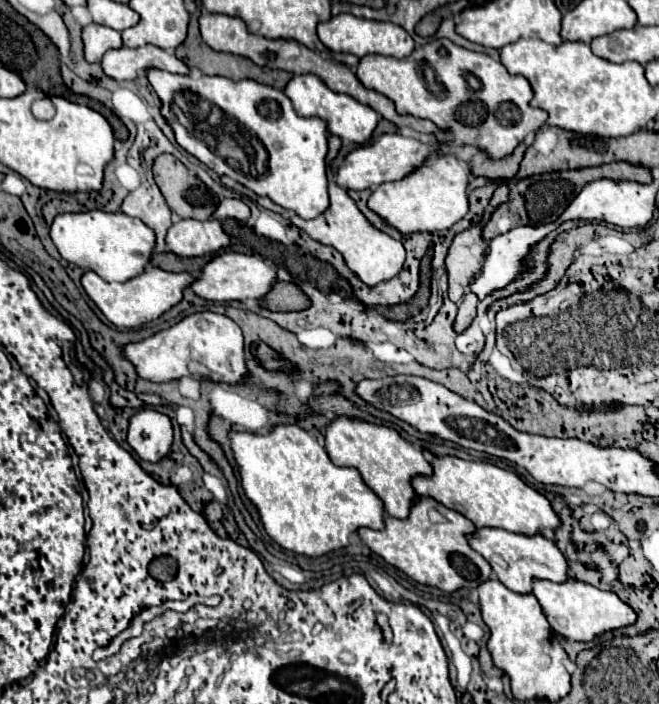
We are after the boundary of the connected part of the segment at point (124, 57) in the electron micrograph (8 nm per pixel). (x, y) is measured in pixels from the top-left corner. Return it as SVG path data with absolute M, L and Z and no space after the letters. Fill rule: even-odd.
M121 47L121 49L111 49L103 55L101 59L101 67L103 71L117 79L135 79L141 71L147 69L167 69L171 73L181 73L181 75L189 75L189 67L177 59L173 53L159 49L159 47L137 47L137 49L129 49L129 47Z

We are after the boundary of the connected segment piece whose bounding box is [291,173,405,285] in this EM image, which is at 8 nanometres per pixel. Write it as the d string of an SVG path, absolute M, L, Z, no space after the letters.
M333 173L329 175L329 195L331 195L331 205L323 215L315 217L311 221L305 221L299 215L295 215L295 217L291 217L291 223L297 225L299 229L303 229L315 241L335 247L345 257L347 267L351 267L351 271L363 283L377 285L381 281L387 281L387 279L395 277L403 269L403 263L405 263L405 247L403 247L403 243L395 241L393 237L383 233L381 229L373 227L365 219L365 215L359 211L357 203L347 195L347 191L335 183Z

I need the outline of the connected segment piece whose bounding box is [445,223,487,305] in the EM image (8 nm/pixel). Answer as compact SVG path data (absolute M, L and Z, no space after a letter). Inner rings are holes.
M483 223L477 227L469 227L467 231L459 233L449 247L449 255L445 259L449 273L449 299L457 305L463 301L465 289L473 281L473 277L481 271L481 259L487 249L481 233Z

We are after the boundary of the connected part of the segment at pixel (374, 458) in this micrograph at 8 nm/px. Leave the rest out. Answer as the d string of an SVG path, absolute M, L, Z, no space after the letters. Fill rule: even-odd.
M335 417L325 427L325 451L335 465L355 467L363 481L377 493L389 515L405 519L417 497L411 487L411 477L431 475L431 465L425 461L423 453L407 443L395 429L385 425L375 425L355 417Z

